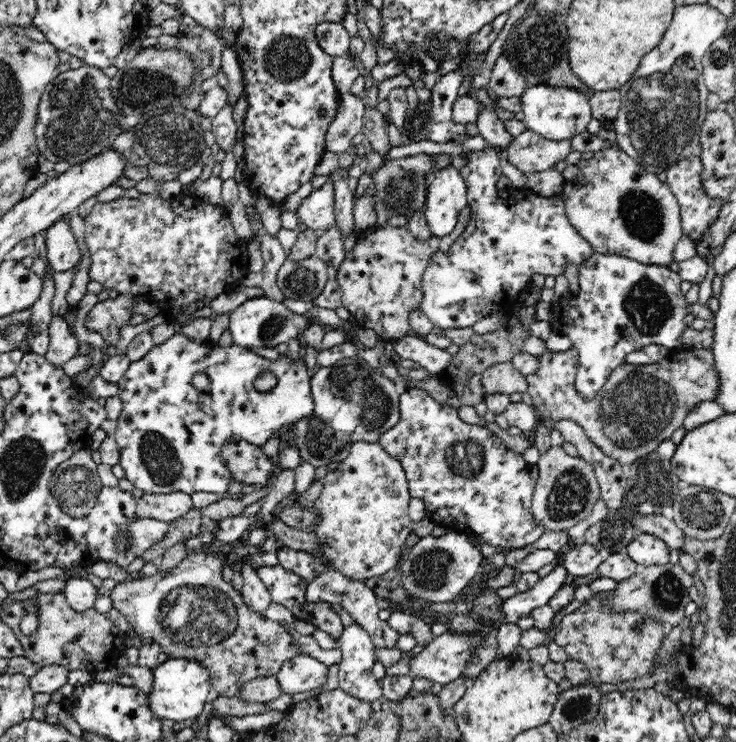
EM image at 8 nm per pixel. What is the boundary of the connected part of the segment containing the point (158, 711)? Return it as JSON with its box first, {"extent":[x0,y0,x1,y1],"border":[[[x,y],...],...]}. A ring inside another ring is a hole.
{"extent":[149,658,212,725],"border":[[[168,658],[153,671],[154,688],[149,695],[149,708],[159,718],[166,720],[174,720],[176,725],[182,725],[184,722],[195,723],[197,717],[203,712],[204,706],[207,704],[207,697],[212,692],[212,680],[210,679],[210,671],[197,661],[190,659],[172,659]]]}

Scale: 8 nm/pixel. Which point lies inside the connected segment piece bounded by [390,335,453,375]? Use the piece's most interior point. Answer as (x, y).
(432, 358)

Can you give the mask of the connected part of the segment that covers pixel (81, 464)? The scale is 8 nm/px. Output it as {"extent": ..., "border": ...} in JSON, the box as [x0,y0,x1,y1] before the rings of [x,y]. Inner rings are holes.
{"extent":[48,450,103,518],"border":[[[80,450],[61,462],[52,472],[48,487],[59,502],[60,509],[74,518],[84,517],[96,504],[103,484],[97,475],[91,450]]]}

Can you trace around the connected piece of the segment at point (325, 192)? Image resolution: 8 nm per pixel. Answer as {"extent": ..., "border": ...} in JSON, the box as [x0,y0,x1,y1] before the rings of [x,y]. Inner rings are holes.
{"extent":[295,181,335,230],"border":[[[330,181],[314,189],[311,194],[302,200],[299,208],[295,211],[308,228],[326,230],[332,222],[335,222],[335,197],[334,188]]]}

